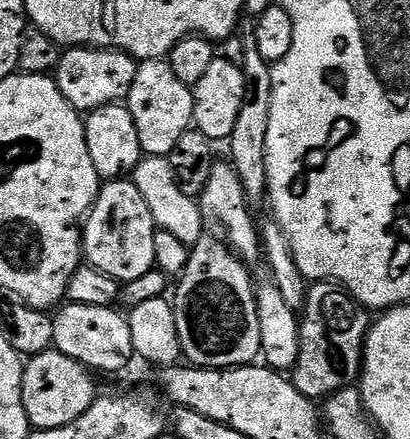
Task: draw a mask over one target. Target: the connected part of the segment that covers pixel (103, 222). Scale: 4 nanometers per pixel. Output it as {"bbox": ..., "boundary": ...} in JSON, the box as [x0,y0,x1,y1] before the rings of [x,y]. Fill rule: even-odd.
{"bbox":[83,178,158,282],"boundary":[[[122,178],[102,183],[97,201],[83,221],[83,256],[92,268],[103,270],[118,282],[143,277],[155,268],[155,234],[158,229],[132,179]]]}

